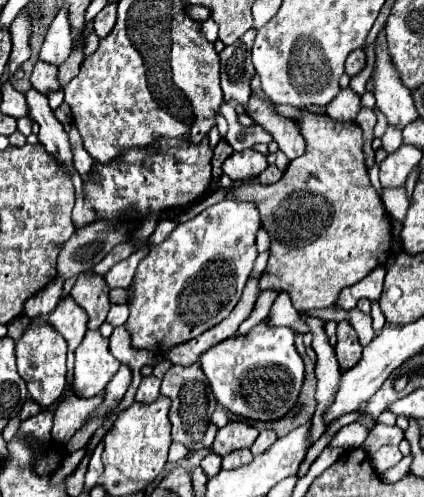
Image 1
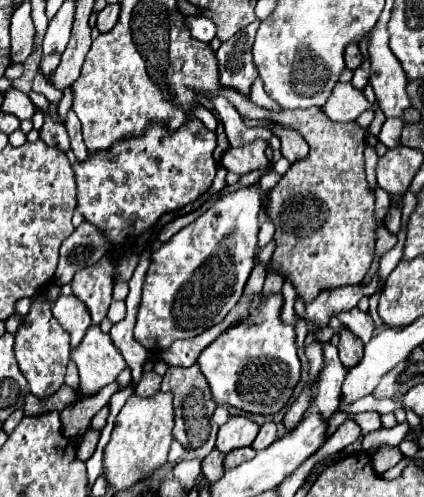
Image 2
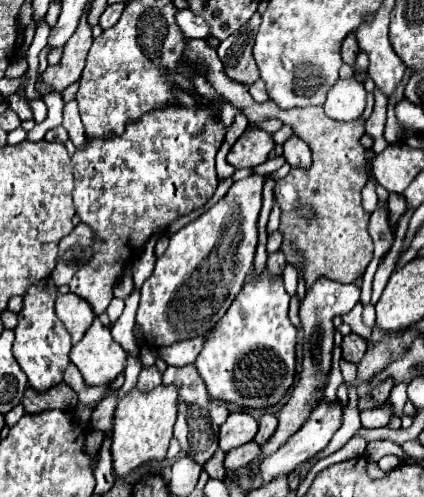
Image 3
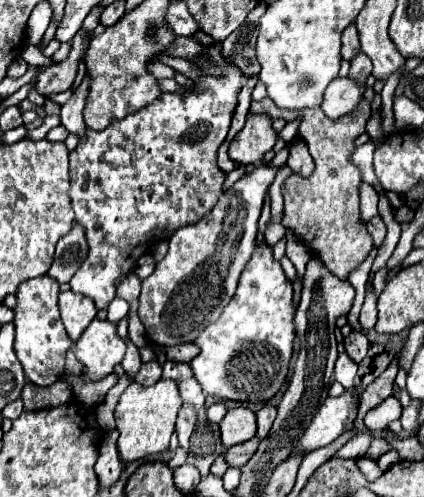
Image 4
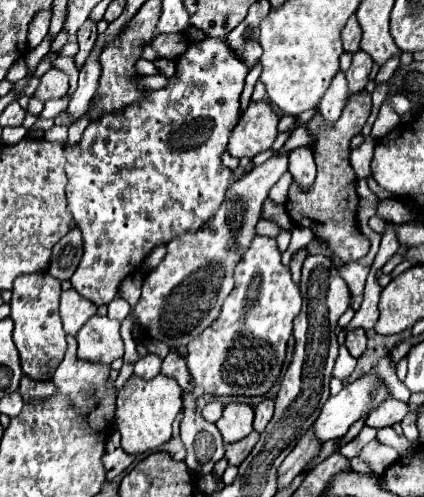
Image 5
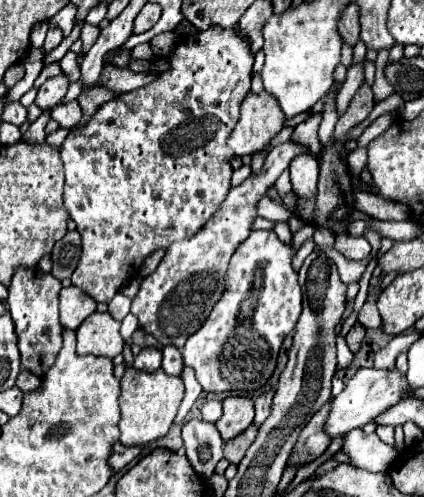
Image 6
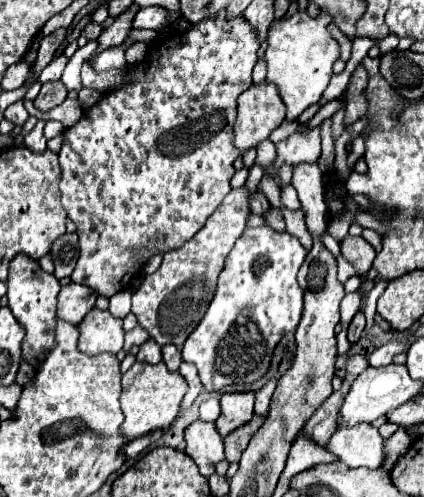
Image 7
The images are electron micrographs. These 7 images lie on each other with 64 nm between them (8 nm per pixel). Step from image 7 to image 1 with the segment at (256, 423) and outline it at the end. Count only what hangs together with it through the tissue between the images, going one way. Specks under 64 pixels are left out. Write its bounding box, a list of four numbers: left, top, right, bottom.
[222,450,254,470]

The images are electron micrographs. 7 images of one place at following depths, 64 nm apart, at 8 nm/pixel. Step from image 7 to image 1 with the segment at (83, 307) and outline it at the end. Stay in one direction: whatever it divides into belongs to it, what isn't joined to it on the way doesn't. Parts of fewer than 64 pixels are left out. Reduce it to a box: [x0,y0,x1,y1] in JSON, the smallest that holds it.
[48,296,88,352]

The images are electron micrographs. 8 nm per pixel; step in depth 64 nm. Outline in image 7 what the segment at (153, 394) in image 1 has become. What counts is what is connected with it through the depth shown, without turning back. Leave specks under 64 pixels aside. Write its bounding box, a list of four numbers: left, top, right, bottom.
[136,340,162,364]

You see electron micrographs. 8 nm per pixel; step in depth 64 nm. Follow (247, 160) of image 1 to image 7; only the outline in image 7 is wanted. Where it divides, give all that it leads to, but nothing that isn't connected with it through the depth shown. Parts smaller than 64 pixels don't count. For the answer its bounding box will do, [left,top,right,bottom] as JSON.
[234,82,286,152]

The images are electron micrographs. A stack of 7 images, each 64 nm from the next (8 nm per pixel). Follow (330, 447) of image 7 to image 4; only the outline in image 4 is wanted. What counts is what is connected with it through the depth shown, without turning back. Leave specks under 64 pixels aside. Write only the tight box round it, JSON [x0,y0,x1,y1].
[376,450,400,472]

